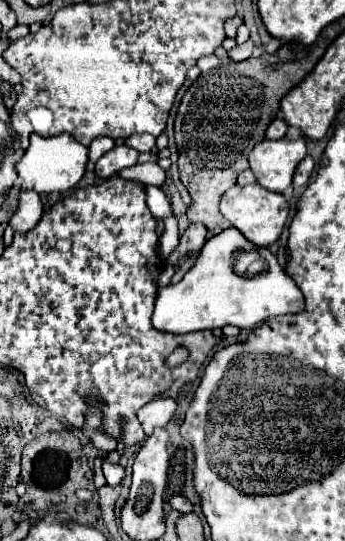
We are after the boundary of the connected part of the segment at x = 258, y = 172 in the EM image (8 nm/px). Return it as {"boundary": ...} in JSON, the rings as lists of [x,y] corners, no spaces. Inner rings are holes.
{"boundary":[[[263,140],[249,154],[251,170],[257,182],[273,192],[285,192],[291,186],[297,164],[307,156],[305,140]]]}

